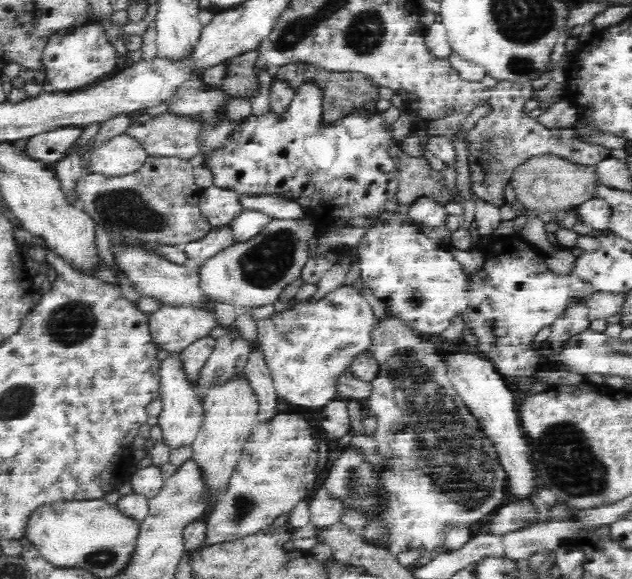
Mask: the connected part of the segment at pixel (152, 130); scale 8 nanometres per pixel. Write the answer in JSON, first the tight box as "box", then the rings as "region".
{"box":[124,113,200,160],"region":[[[160,113],[151,116],[144,124],[131,120],[124,133],[135,138],[148,157],[179,157],[190,160],[200,153],[199,120],[187,120],[181,116]]]}

